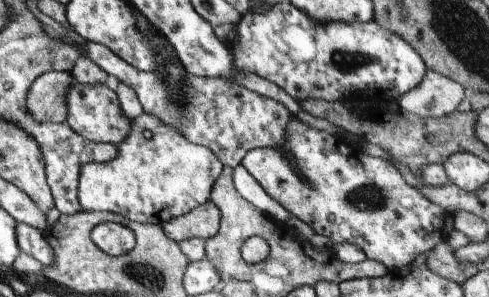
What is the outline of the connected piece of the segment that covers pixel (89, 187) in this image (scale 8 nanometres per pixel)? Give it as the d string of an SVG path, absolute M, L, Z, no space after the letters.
M148 112L134 118L131 132L115 146L117 158L108 163L87 163L80 170L78 199L85 211L113 213L143 224L162 225L169 219L191 212L210 200L213 185L224 164L205 145L192 143L176 126L164 123Z

